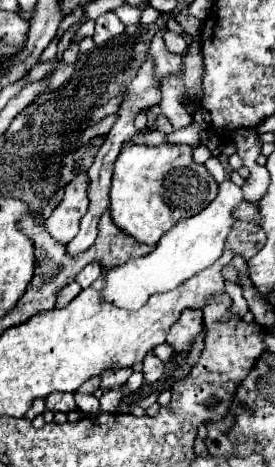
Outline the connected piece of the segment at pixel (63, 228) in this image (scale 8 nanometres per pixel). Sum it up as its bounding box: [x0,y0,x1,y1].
[45,170,89,244]

